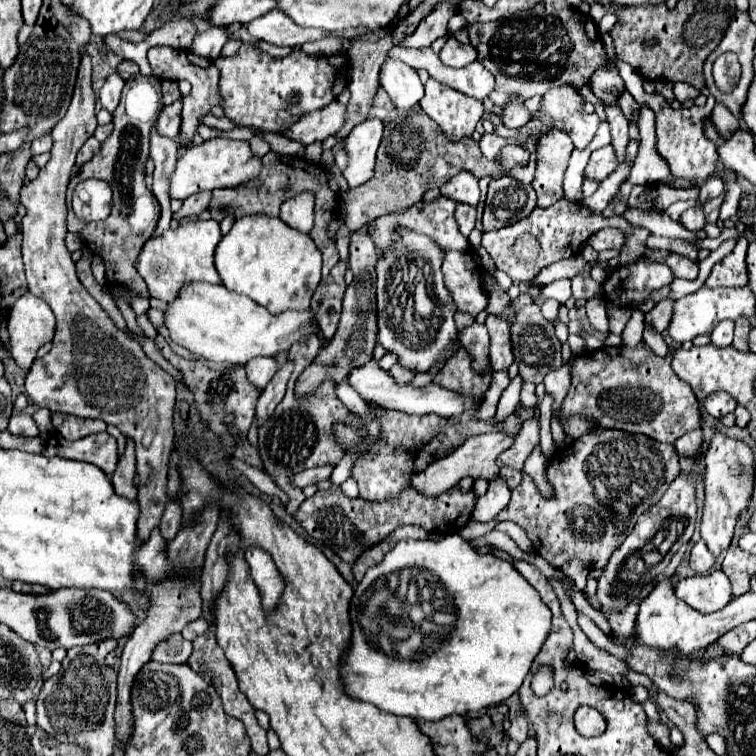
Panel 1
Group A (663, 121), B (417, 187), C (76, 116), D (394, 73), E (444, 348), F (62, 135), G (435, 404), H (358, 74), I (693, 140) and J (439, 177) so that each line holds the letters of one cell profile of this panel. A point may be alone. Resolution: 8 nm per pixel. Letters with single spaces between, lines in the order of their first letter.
A I
B J
C F
D
E
G
H

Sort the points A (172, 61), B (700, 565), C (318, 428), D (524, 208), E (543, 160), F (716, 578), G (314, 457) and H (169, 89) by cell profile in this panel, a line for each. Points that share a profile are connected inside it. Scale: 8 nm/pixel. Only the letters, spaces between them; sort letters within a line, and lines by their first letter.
A
B
C G
D
E
F
H

